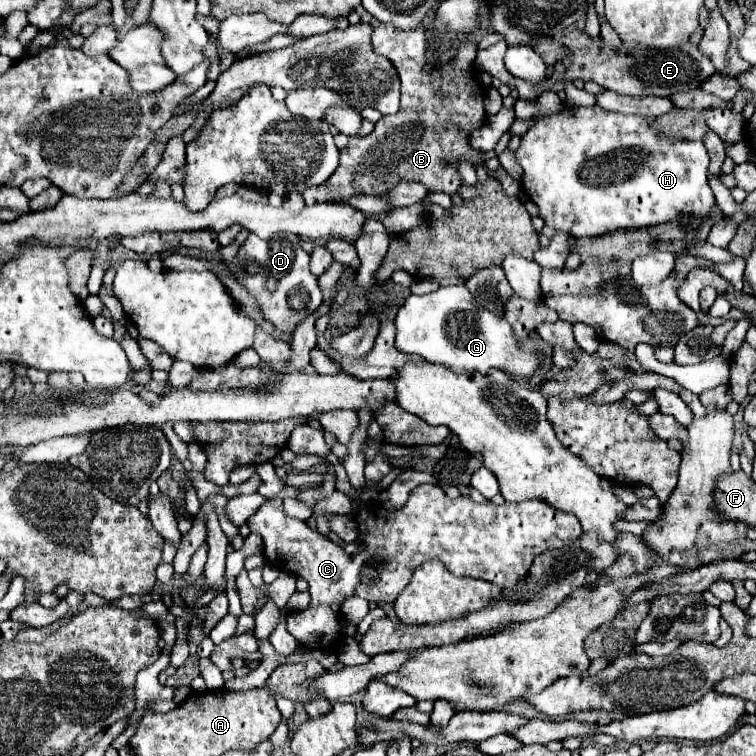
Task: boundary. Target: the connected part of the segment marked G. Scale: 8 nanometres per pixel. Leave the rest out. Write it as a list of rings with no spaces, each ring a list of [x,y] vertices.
[[[465,285],[439,287],[429,295],[409,295],[399,307],[395,327],[395,347],[399,351],[419,355],[451,371],[477,371],[487,375],[491,369],[501,369],[509,375],[531,377],[539,367],[539,351],[521,345],[505,319],[491,315],[487,309],[479,313]]]

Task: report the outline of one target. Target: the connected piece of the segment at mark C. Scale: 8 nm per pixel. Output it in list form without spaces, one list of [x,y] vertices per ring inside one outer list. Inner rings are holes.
[[[437,485],[415,487],[407,503],[395,511],[381,507],[379,501],[367,501],[363,505],[355,517],[359,539],[357,551],[351,555],[321,533],[309,529],[305,521],[287,517],[281,497],[267,499],[247,521],[251,531],[263,537],[267,563],[291,571],[309,583],[309,593],[313,595],[309,609],[289,611],[287,615],[287,631],[305,647],[337,651],[341,645],[339,605],[351,595],[367,601],[393,603],[409,583],[413,569],[425,561],[437,559],[455,575],[513,587],[527,575],[535,555],[563,547],[583,533],[579,519],[539,499],[503,505],[495,505],[493,501],[475,503],[469,495],[451,499]]]

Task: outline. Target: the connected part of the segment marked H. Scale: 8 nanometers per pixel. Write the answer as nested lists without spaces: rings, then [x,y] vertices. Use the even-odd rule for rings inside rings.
[[[589,105],[589,107],[565,107],[563,111],[549,115],[545,119],[539,119],[521,139],[521,145],[517,149],[517,161],[523,167],[523,189],[527,191],[529,199],[539,207],[541,217],[545,219],[545,225],[555,227],[559,231],[565,231],[573,237],[595,237],[595,235],[603,235],[603,233],[611,233],[617,229],[639,229],[639,227],[649,227],[649,225],[659,225],[659,223],[667,223],[677,219],[683,213],[691,213],[691,215],[699,215],[699,217],[709,217],[711,209],[715,207],[715,197],[713,191],[707,183],[707,165],[709,165],[709,157],[707,157],[707,149],[703,145],[703,141],[675,141],[665,137],[655,125],[651,117],[637,117],[637,115],[623,115],[623,113],[615,113],[615,111],[607,111],[603,107],[597,105]]]

